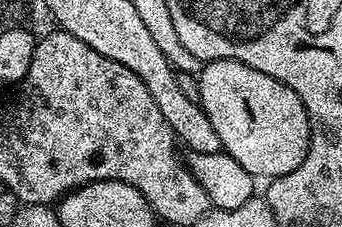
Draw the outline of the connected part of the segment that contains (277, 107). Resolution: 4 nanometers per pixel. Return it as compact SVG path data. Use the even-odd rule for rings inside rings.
M210 60L204 65L199 75L201 102L204 112L214 122L214 130L218 130L218 138L224 143L223 151L242 166L254 178L275 178L290 174L290 170L298 170L302 166L302 158L306 158L310 146L310 122L308 111L302 106L302 98L290 90L282 82L270 78L270 74L262 74L262 70L254 70L237 60Z

